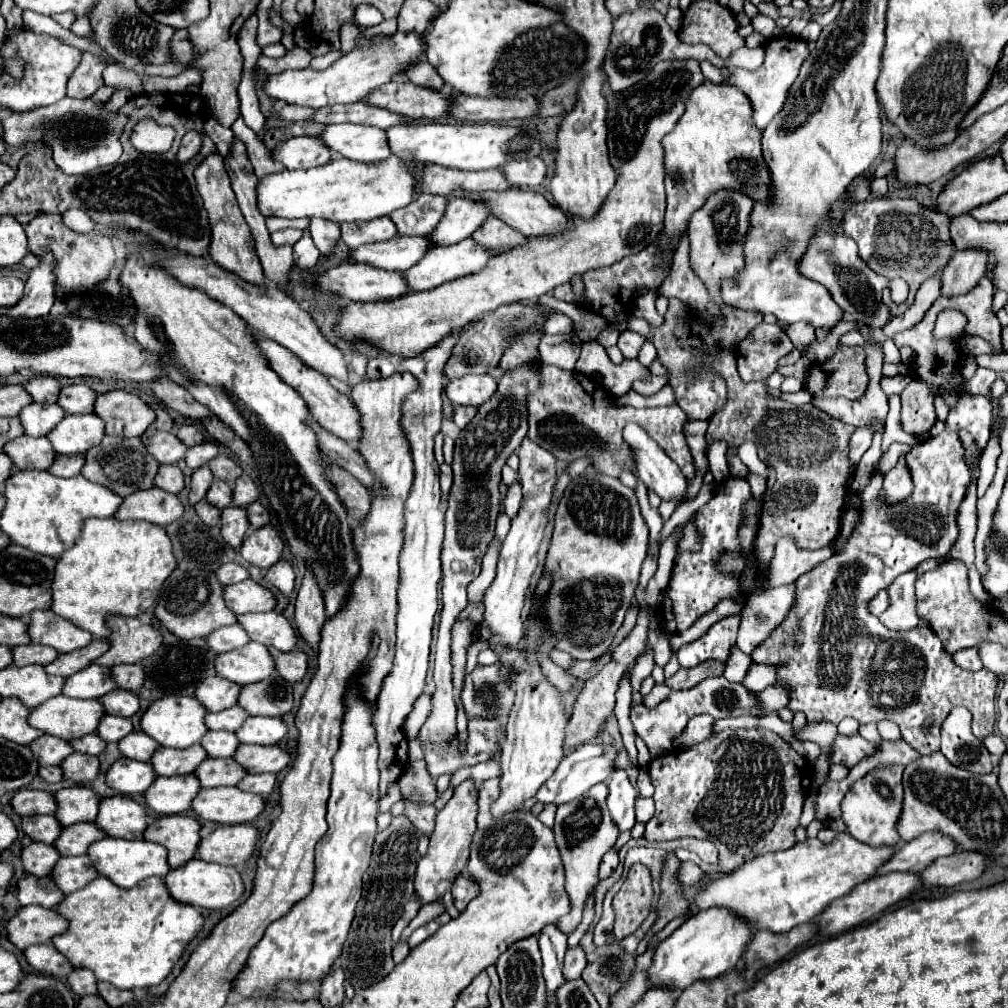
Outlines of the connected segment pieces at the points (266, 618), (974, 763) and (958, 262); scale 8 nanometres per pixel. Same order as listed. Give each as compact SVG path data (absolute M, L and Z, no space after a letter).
M245 613L237 617L237 623L247 631L251 641L261 645L273 645L279 651L291 651L297 643L297 631L281 613Z
M955 707L941 725L941 753L953 763L971 773L991 773L991 755L971 733L971 713L965 707Z
M957 251L951 265L945 267L941 279L941 295L955 297L969 293L987 271L987 255L983 251Z

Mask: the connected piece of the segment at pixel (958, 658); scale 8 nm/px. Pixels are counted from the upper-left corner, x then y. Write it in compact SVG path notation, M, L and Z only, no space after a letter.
M975 647L973 649L961 649L961 651L953 653L951 659L953 659L953 663L957 663L961 669L967 669L967 671L983 669L983 663L981 663Z

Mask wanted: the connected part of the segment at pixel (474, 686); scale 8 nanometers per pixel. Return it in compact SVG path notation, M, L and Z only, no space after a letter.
M477 665L465 677L461 701L467 717L505 717L513 707L513 689L503 687L503 679L497 675L497 665Z

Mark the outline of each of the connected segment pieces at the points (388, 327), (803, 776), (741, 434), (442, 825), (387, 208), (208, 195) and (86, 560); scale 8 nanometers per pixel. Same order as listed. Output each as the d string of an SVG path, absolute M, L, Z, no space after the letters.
M695 59L661 61L637 87L607 95L607 145L617 183L595 219L589 223L573 219L575 231L567 239L531 239L527 247L493 255L483 271L467 275L467 279L443 283L443 287L431 291L407 293L391 301L375 303L349 301L337 331L347 341L361 337L391 355L415 357L487 311L521 299L535 301L557 285L569 283L575 273L613 265L653 245L663 229L665 217L665 151L661 139L673 131L691 91L703 81L705 77Z
M763 729L721 731L689 749L667 753L649 763L651 783L655 785L655 815L647 823L647 841L673 841L681 837L709 839L719 849L719 863L705 865L707 875L729 875L743 863L771 851L783 851L795 843L793 831L799 825L803 801L813 783L813 769L807 757L799 755L777 733Z
M733 353L719 355L719 359L713 359L713 363L715 371L719 371L727 381L727 403L709 419L707 447L711 445L711 439L725 441L729 447L727 461L731 475L745 475L747 467L739 459L739 447L745 441L753 441L759 449L759 459L765 461L773 471L773 477L767 483L761 509L761 527L755 539L761 571L767 569L767 559L771 559L773 547L783 535L791 535L799 547L829 547L839 535L841 517L847 507L851 479L847 451L853 425L833 419L815 407L811 407L809 415L803 417L797 415L797 407L781 409L781 399L769 395L765 381L741 383Z
M463 781L461 785L455 787L455 793L447 801L447 805L437 813L437 823L435 823L435 831L429 841L429 849L417 863L415 897L423 905L439 901L451 889L451 885L461 875L461 871L465 869L467 859L469 859L471 835L475 831L475 815L477 815L475 785L473 785L473 781Z
M391 155L379 163L359 163L341 157L329 165L307 171L273 173L257 185L259 211L265 217L321 217L339 225L371 221L375 217L391 215L395 209L401 209L415 199L415 187L419 183L415 169L423 167L425 165L415 159L401 159Z
M219 153L209 155L207 159L201 161L201 165L195 169L195 181L197 181L197 189L205 201L205 209L209 211L209 221L211 221L211 259L215 261L215 265L235 273L237 277L241 277L247 283L253 285L267 285L265 283L265 275L263 275L263 267L259 263L259 257L255 253L255 243L251 237L251 231L237 207L237 199L235 193L231 189L231 179L227 175L223 157L219 157Z
M113 517L85 519L75 545L57 559L51 583L51 611L79 629L89 631L93 639L101 639L103 635L99 633L109 633L105 625L107 615L137 617L149 609L173 569L175 557L163 527L147 521L119 521Z

